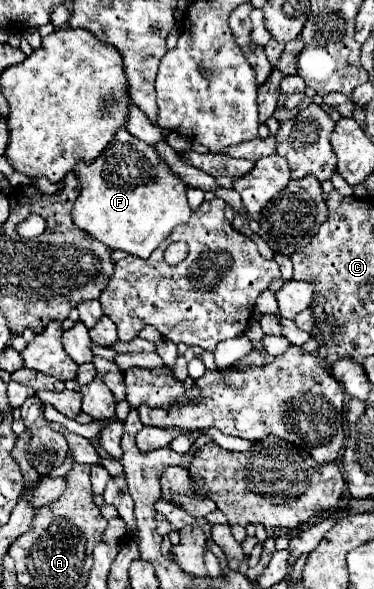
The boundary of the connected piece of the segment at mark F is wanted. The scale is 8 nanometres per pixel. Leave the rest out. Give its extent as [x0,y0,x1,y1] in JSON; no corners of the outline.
[72,126,190,258]

